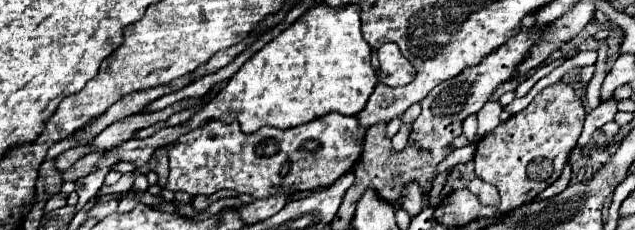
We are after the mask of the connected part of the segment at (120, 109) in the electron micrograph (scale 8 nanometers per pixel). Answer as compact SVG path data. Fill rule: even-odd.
M184 75L182 79L174 79L174 83L166 83L166 85L162 85L162 87L154 87L154 89L150 89L150 91L138 91L138 93L134 93L134 95L126 95L124 99L120 99L118 103L114 103L104 115L100 115L96 121L94 121L94 125L90 125L88 129L80 129L80 131L76 131L76 141L78 143L86 143L88 139L92 139L92 137L96 137L98 133L102 133L108 125L112 125L114 121L120 121L120 119L126 119L126 117L130 117L130 115L136 115L136 113L140 113L146 105L150 105L152 101L156 101L156 99L160 99L162 95L168 95L168 93L174 93L174 91L180 91L180 89L184 89L186 85L190 85L194 81L194 75Z

